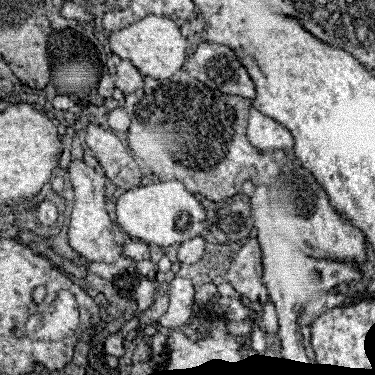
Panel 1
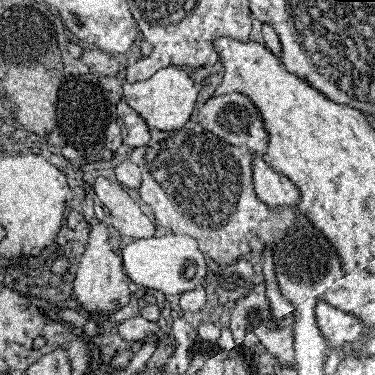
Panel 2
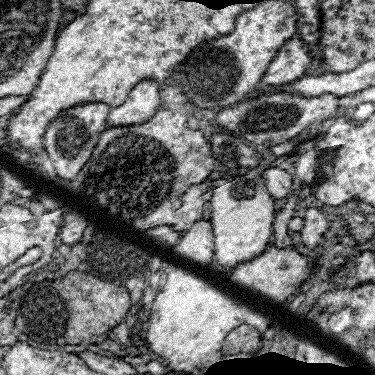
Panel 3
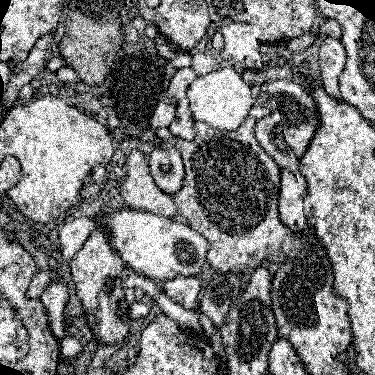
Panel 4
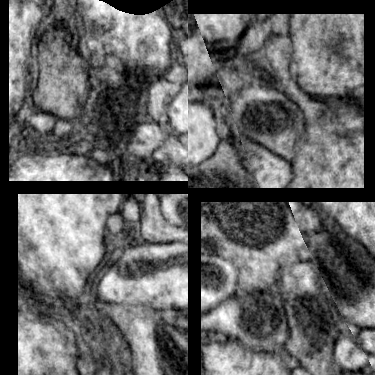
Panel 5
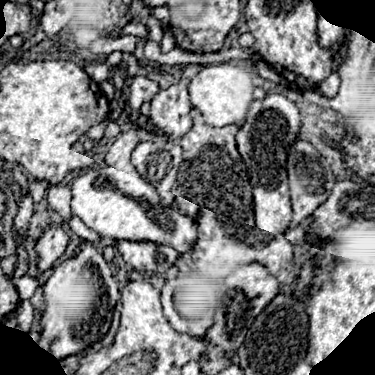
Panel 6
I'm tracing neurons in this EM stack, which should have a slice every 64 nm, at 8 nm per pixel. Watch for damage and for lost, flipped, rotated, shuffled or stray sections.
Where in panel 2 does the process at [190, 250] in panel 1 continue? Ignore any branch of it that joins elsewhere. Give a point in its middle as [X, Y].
[193, 302]

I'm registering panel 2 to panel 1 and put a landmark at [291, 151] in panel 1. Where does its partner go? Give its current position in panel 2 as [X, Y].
[301, 206]

